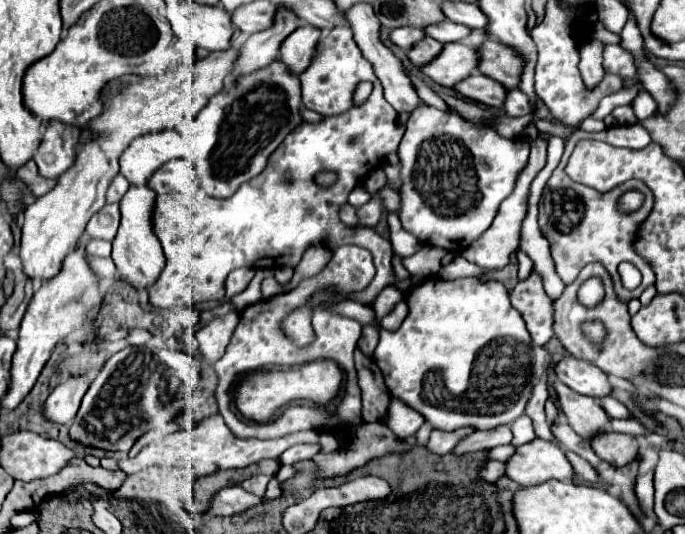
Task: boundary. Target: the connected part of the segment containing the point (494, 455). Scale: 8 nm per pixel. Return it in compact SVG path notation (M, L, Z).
M512 444L498 446L489 451L488 458L489 460L498 460L505 462L515 453L515 449L516 448Z

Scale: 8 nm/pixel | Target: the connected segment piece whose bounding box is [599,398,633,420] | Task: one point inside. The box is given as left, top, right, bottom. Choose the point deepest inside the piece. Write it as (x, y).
(614, 408)

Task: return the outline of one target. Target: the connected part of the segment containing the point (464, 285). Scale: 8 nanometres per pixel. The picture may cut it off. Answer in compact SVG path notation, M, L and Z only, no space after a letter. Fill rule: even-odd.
M429 276L407 292L407 306L409 314L399 330L381 330L379 346L373 356L379 370L383 372L391 396L407 402L411 408L423 414L427 422L441 430L457 430L463 426L489 430L495 426L513 424L525 412L525 406L531 398L535 350L531 336L527 338L527 328L521 314L509 302L507 288L495 280L445 280L441 276Z

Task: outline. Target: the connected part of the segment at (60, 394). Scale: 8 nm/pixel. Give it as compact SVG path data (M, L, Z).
M65 380L55 386L55 390L45 400L43 418L53 424L71 424L87 388L87 380Z

